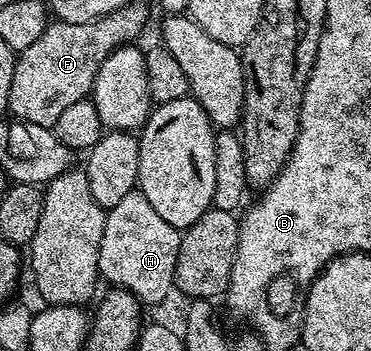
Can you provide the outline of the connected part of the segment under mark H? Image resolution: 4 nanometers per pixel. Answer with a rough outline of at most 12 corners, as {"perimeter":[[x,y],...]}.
{"perimeter":[[138,191],[106,210],[99,276],[152,307],[180,230]]}

